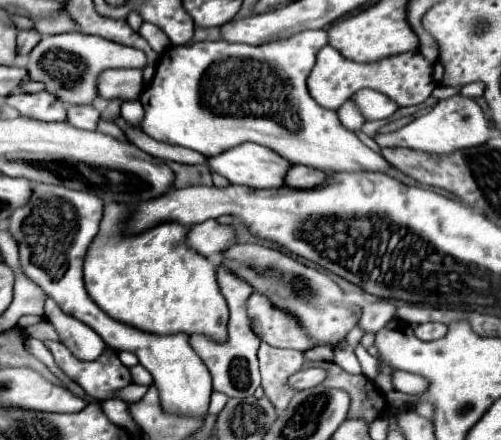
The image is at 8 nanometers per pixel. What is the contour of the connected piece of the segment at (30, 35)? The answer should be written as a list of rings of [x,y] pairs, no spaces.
[[[18,30],[18,52],[20,56],[26,56],[36,44],[40,42],[40,32],[38,30]]]

